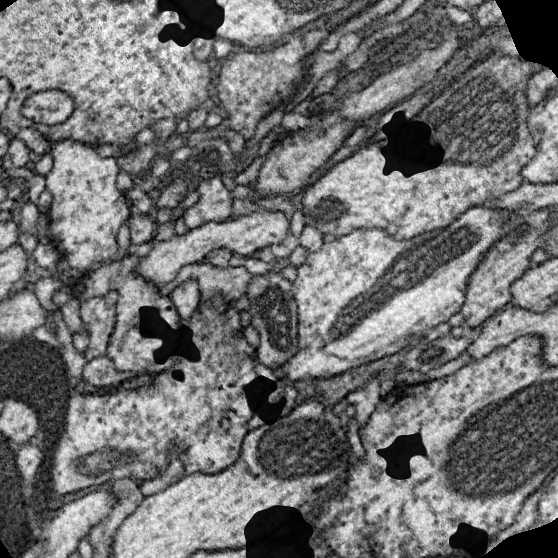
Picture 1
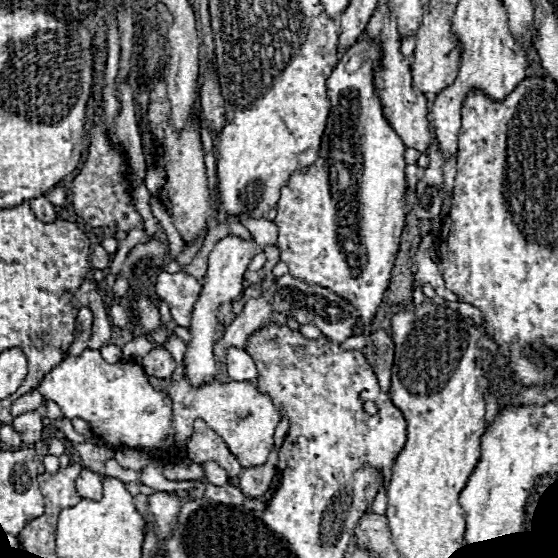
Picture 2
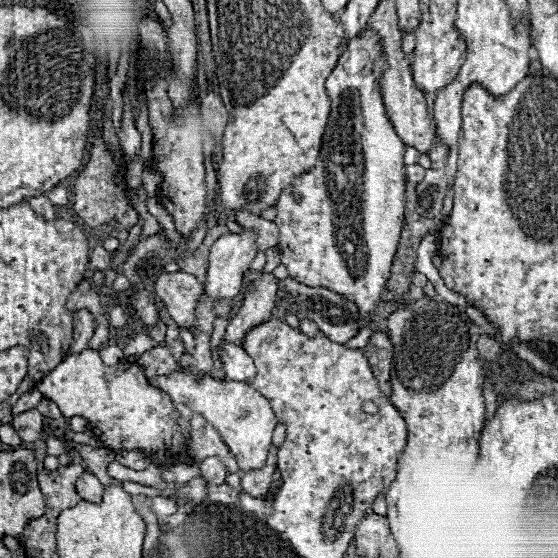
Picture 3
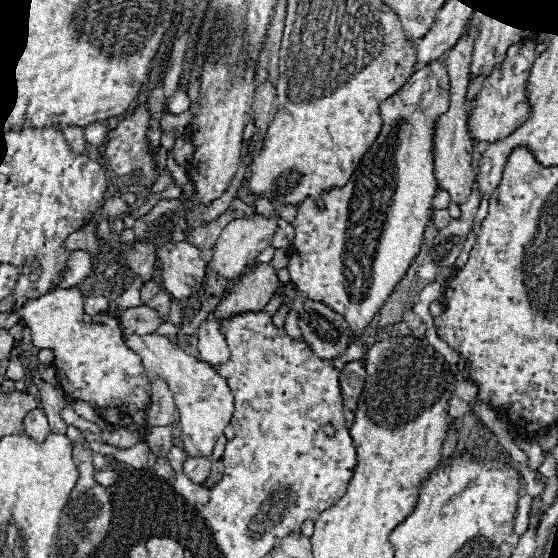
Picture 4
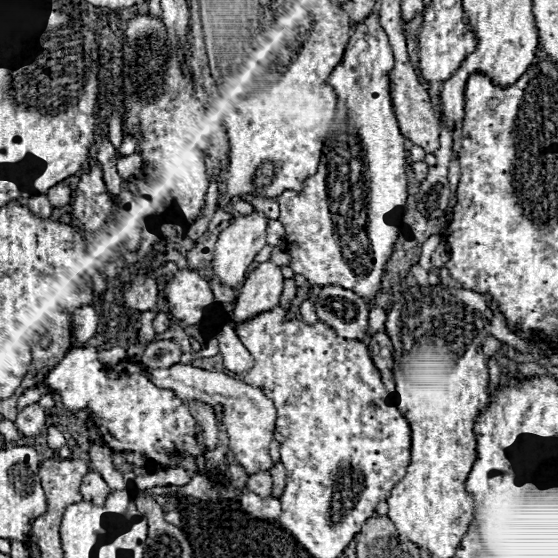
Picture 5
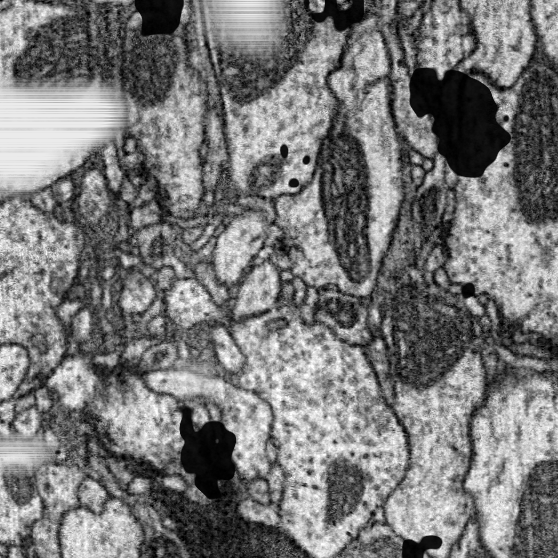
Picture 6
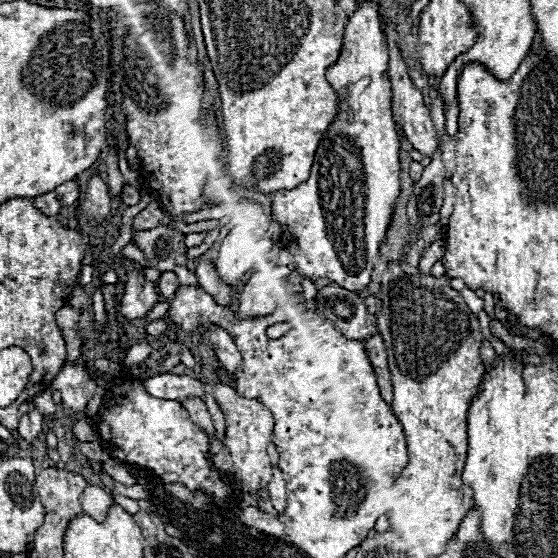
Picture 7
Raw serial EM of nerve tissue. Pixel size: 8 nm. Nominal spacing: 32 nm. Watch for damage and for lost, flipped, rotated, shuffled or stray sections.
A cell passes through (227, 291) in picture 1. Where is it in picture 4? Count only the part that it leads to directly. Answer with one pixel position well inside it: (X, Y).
(256, 290)

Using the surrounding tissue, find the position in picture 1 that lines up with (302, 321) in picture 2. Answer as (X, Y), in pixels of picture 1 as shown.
(257, 322)

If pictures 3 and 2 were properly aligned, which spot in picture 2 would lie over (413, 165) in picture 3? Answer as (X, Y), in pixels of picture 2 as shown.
(413, 165)

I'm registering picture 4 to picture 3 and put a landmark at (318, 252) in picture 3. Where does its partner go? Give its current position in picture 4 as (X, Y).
(324, 265)

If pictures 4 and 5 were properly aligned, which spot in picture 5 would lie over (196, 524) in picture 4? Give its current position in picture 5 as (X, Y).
(275, 533)

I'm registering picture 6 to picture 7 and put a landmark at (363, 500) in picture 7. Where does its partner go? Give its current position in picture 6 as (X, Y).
(360, 495)

